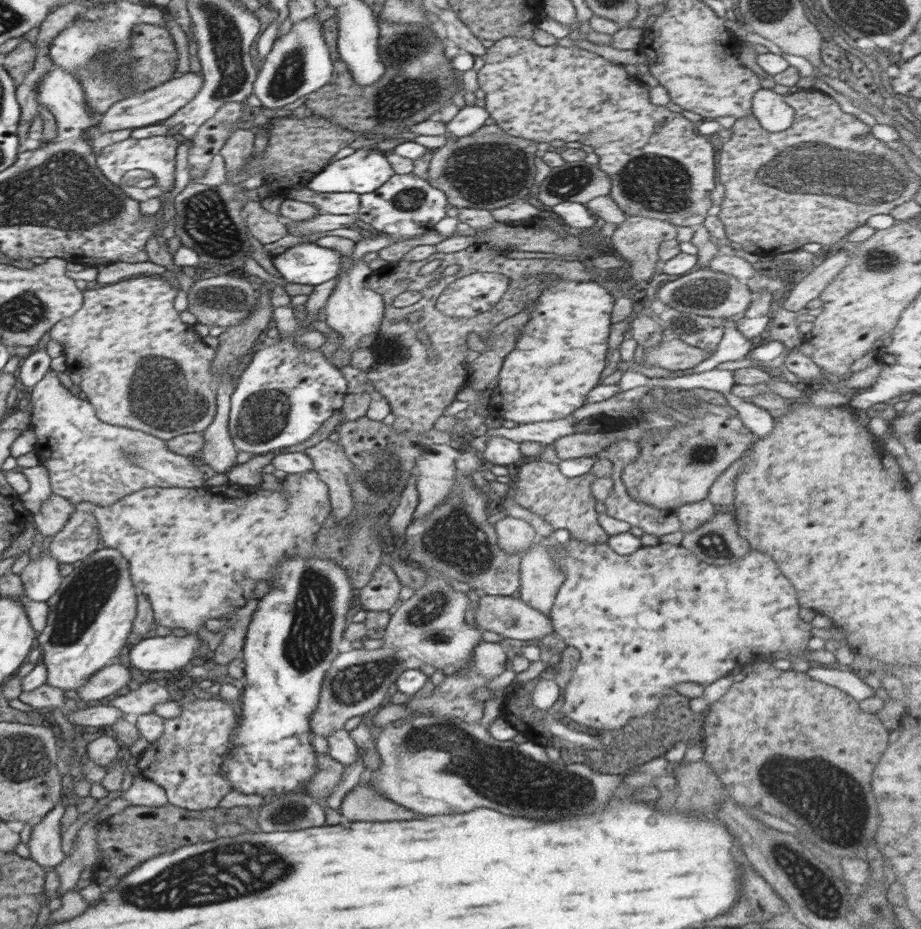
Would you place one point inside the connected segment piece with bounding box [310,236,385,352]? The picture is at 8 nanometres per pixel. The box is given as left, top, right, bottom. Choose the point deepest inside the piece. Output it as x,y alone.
354,311

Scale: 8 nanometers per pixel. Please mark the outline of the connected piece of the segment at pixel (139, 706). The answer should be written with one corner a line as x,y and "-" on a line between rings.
146,681
137,690
117,696
107,702
108,705
120,710
128,718
137,718
140,715
155,713
154,705
160,702
170,702
177,697
171,697
168,690
157,681

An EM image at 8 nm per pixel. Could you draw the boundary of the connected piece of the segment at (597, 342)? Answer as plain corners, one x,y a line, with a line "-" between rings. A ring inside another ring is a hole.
541,275
540,278
543,278
544,281
540,282
546,282
549,281
550,285
547,288
547,290
544,290
542,292
542,294
536,298
536,301
534,301
532,303
532,305
530,305
529,307
526,306
525,310
528,310
528,312
530,312
530,320
528,320
528,323
526,323
526,327
524,327
524,329
522,329
521,334
519,334
519,339
516,341
514,350
510,351
508,354
505,355
505,359
501,368
501,371
499,372
499,377
497,378
497,381
495,383
494,386
492,386
492,394
491,397
489,398
489,405
488,405
488,412
489,415
494,417
494,418
502,418
502,420
512,420
512,422
517,422
519,424
526,424
526,423
530,423
530,422
538,422
538,421
542,421
542,422
546,422
547,420
560,420
561,418
566,418
569,414
572,414
575,410
578,410
578,408
580,408
581,406
583,406
584,404
584,400
586,400
586,396
588,395
588,393
593,389
596,388
597,386
599,386
599,384
601,383
600,381
600,377
602,374
602,370
604,370
604,368
606,368
606,353
608,352
609,348
608,348
608,336
610,334
610,329
612,326
612,312
613,312
613,307
615,304
615,298
613,296
611,296
608,292
608,290
606,290
606,288
603,288
602,286
600,286
596,281
589,281
589,282
565,282
564,280
559,280
557,283
555,283
555,281
553,280
555,275

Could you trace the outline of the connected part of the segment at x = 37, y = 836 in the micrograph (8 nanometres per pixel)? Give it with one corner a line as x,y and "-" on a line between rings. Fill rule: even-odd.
64,795
59,803
41,820
33,823
29,846
31,860
45,868
55,867
65,859
62,852
60,820
64,816
68,798

